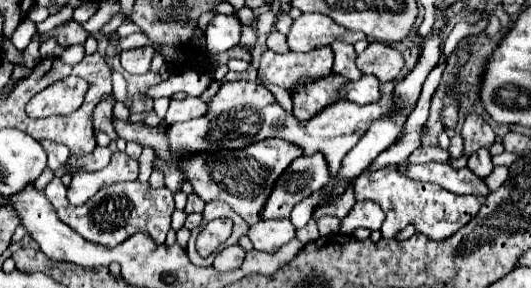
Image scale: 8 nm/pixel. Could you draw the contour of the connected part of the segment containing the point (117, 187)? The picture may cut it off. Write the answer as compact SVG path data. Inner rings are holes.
M53 177L45 187L47 199L53 203L57 217L67 223L71 229L75 229L83 239L105 245L105 247L117 247L131 235L139 231L147 231L155 243L165 243L165 235L171 229L171 213L175 209L173 205L173 193L167 187L153 189L149 183L131 181L131 183L115 183L113 187L103 187L89 203L81 207L73 207L67 201L65 185L59 177Z

